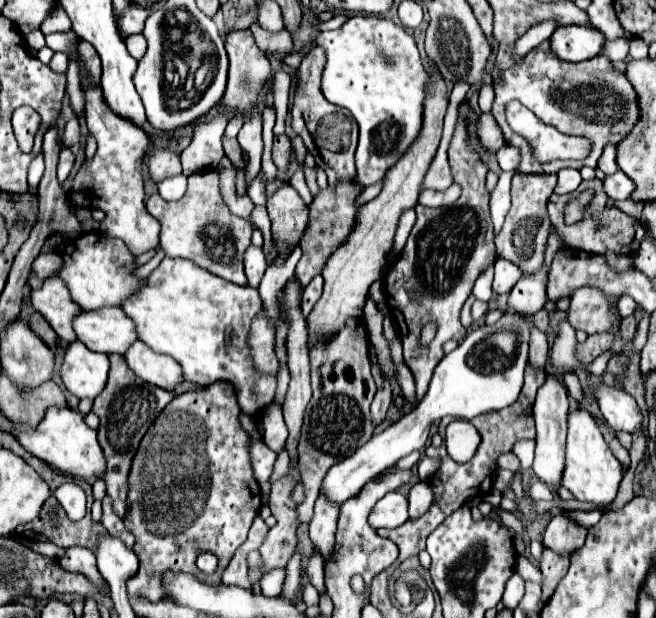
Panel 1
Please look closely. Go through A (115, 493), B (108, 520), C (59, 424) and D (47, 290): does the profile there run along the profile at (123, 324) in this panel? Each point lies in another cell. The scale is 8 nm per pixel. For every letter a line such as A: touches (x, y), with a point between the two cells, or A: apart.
A: touches (117, 354)
B: apart
C: apart
D: touches (72, 324)

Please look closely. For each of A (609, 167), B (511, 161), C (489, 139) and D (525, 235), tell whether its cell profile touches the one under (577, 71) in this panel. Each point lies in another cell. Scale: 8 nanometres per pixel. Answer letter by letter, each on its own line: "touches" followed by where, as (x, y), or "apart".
A: touches (603, 151)
B: touches (519, 154)
C: touches (499, 127)
D: touches (535, 173)

